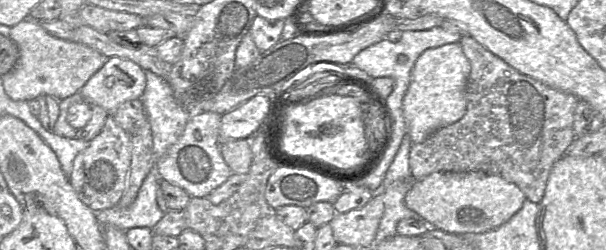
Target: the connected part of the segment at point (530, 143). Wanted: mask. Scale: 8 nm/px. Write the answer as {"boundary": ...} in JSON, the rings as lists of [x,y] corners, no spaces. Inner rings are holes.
{"boundary":[[[462,36],[459,41],[464,55],[470,62],[470,73],[466,83],[465,97],[466,97],[466,112],[464,116],[457,122],[448,126],[442,127],[431,134],[427,139],[421,143],[412,144],[409,153],[409,166],[413,180],[421,180],[434,172],[470,172],[482,171],[488,174],[493,174],[502,177],[503,179],[515,184],[526,196],[526,198],[533,203],[540,203],[547,184],[548,176],[554,163],[561,157],[567,154],[568,147],[575,140],[573,119],[574,112],[579,102],[579,99],[573,94],[563,92],[551,88],[532,77],[518,72],[516,69],[509,66],[501,58],[492,54],[485,47],[479,44],[471,36]]]}

